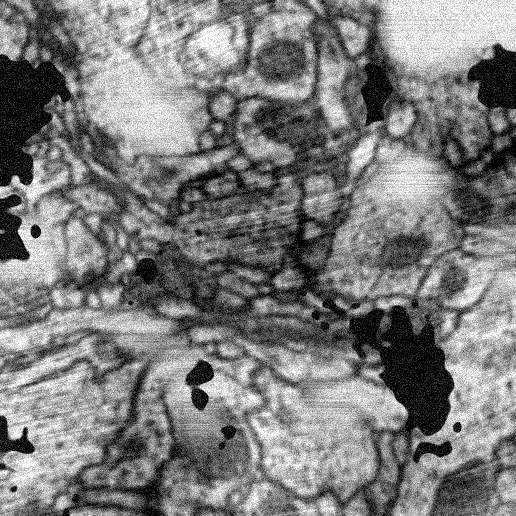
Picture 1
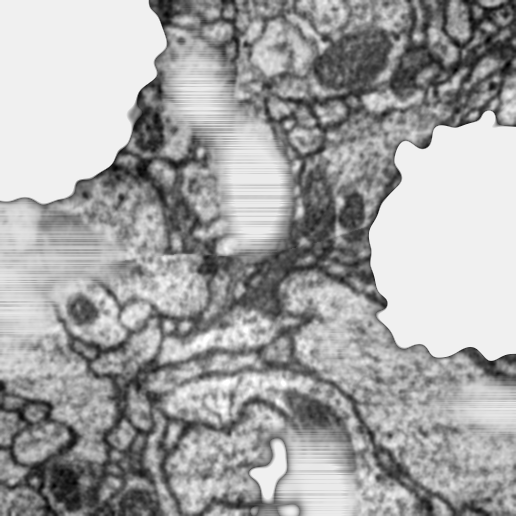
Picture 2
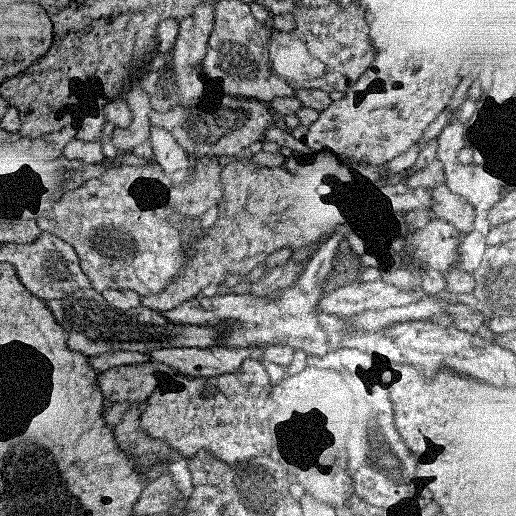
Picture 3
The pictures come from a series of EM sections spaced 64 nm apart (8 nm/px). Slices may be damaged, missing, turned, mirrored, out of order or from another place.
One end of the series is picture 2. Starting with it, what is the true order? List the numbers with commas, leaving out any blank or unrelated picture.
2, 1, 3

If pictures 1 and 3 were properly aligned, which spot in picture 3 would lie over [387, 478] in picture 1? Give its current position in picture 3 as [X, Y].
[130, 441]

